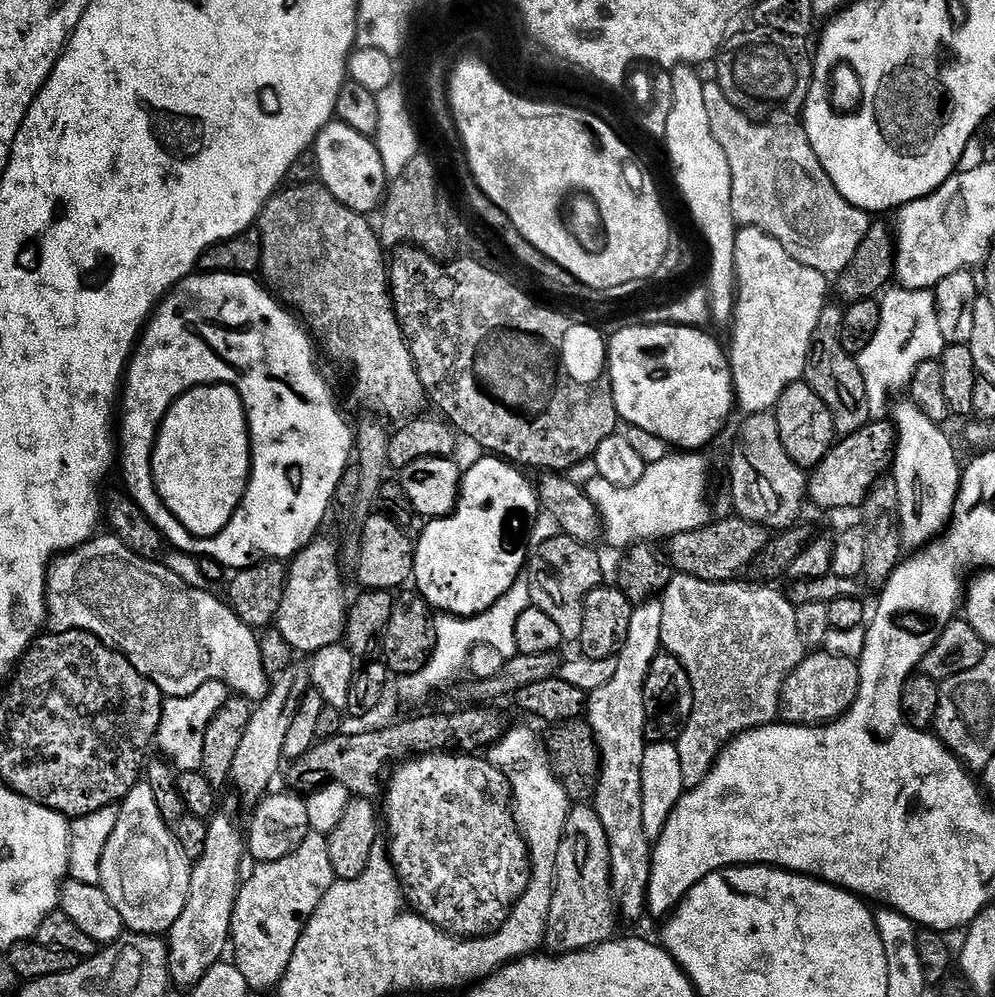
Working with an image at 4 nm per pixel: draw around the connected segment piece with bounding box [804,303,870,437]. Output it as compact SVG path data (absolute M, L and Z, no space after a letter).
M829 303L818 318L804 380L831 410L837 433L841 437L846 437L866 427L870 417L866 382L862 382L862 370L856 364L856 357L851 356L840 341L840 323L844 320L844 308L839 303L836 304Z

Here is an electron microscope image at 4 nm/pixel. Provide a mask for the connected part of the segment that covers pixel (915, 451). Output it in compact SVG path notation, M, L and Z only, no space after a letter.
M904 398L900 405L893 407L890 419L896 425L896 450L894 453L894 479L898 486L900 503L900 539L908 550L919 550L932 543L947 529L956 499L960 493L962 463L956 457L952 440L911 399Z

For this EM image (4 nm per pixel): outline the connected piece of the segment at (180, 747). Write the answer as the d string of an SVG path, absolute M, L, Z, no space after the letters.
M221 680L206 682L189 696L170 696L165 699L162 722L156 731L155 747L161 748L163 757L180 772L198 772L202 769L202 748L206 730L222 706L230 699L230 689Z

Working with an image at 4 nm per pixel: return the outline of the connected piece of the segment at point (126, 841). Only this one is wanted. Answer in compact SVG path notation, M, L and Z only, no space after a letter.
M147 782L135 784L120 801L118 809L117 825L102 854L100 887L106 898L114 902L114 910L122 914L122 922L129 933L166 934L174 922L178 922L182 906L186 906L193 861L188 859L168 828Z

